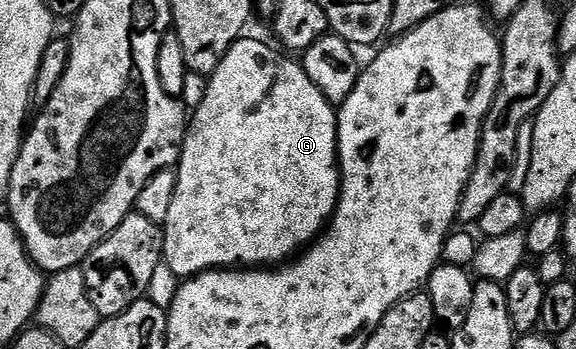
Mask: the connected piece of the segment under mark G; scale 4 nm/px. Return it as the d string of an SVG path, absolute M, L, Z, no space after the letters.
M238 39L231 45L223 61L219 61L213 74L208 76L203 101L188 120L185 144L181 147L181 157L175 168L177 184L174 187L170 212L163 224L163 262L178 277L192 277L214 269L261 269L266 265L280 265L296 256L306 245L312 244L333 218L333 211L337 208L337 194L341 191L337 157L337 111L334 104L327 102L323 93L315 89L315 81L307 77L304 66L298 60L297 63L293 60L296 58L277 51L272 51L267 44L260 43L257 39Z

